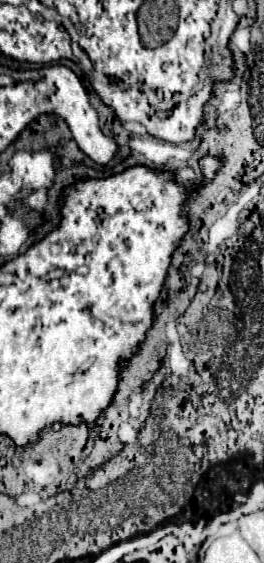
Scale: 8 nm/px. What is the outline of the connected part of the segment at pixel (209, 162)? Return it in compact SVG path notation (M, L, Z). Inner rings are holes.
M205 156L205 158L199 160L199 164L201 164L201 170L203 170L205 182L213 180L213 176L215 176L215 172L217 172L217 168L219 168L219 160L213 158L213 156Z

